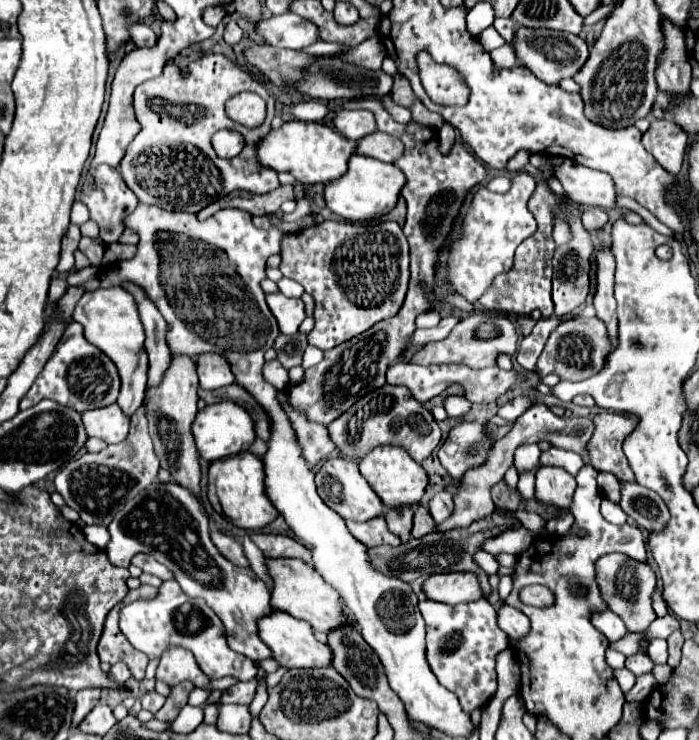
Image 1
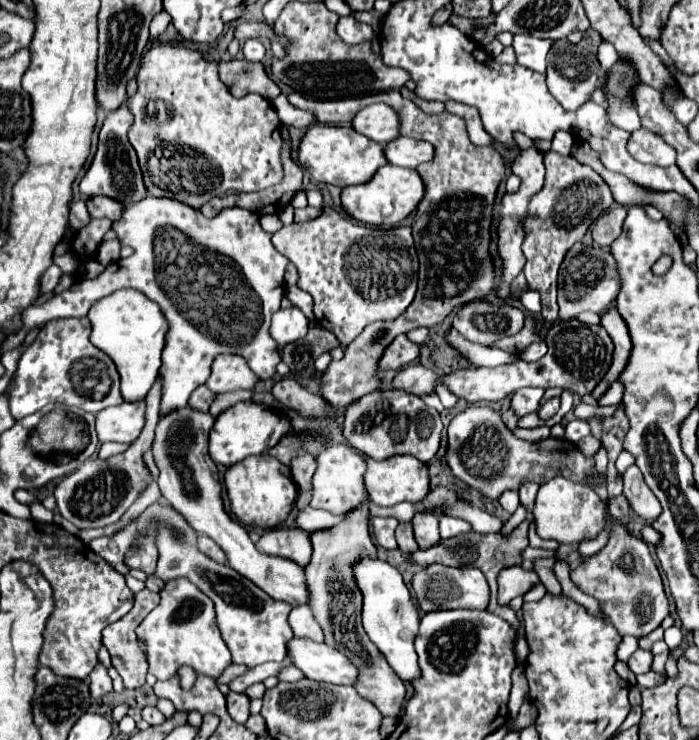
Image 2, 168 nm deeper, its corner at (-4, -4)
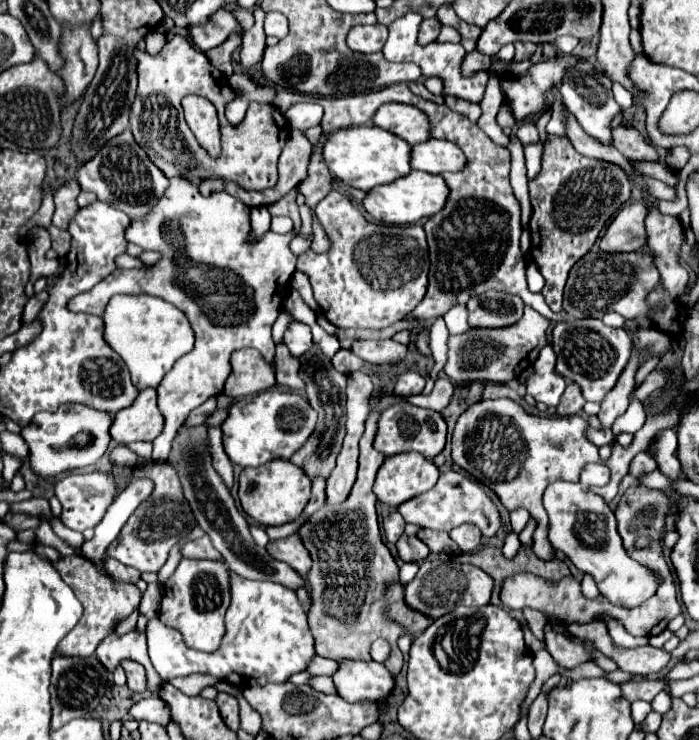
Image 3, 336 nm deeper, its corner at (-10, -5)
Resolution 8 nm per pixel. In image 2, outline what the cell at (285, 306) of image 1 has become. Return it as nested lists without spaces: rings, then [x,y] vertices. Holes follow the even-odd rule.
[[[288,308],[288,310],[278,310],[272,318],[270,324],[270,336],[280,344],[292,344],[300,338],[304,338],[308,332],[308,320],[298,308]]]

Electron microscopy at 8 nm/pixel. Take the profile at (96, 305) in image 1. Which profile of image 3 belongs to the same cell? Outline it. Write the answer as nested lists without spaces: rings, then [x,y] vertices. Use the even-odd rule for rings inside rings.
[[[114,295],[102,315],[104,319],[104,341],[124,359],[124,363],[130,369],[132,383],[138,391],[142,389],[156,389],[164,377],[166,371],[172,369],[176,359],[180,359],[184,353],[188,353],[194,347],[194,331],[186,319],[186,315],[174,307],[172,303],[152,297],[152,295]]]

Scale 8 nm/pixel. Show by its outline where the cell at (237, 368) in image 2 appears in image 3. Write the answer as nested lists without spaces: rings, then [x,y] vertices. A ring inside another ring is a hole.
[[[238,349],[232,353],[232,373],[224,383],[224,395],[228,397],[248,397],[272,389],[276,385],[274,367],[262,359],[256,349]]]

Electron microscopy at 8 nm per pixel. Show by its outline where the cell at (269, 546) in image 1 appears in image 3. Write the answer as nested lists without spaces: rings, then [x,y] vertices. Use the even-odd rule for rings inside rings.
[[[296,533],[296,535],[290,535],[290,537],[284,537],[284,539],[268,541],[266,551],[268,551],[274,559],[288,563],[288,565],[290,565],[292,569],[296,569],[302,577],[308,575],[310,565],[312,565],[312,559],[310,559],[306,547],[302,545],[302,539],[300,539],[298,533]]]

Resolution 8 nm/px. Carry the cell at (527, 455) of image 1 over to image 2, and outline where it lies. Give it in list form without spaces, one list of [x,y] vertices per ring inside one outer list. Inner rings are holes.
[[[526,482],[526,484],[518,490],[518,494],[520,494],[520,504],[526,508],[528,518],[532,518],[532,508],[534,508],[536,492],[538,492],[538,484],[532,484],[532,482]]]

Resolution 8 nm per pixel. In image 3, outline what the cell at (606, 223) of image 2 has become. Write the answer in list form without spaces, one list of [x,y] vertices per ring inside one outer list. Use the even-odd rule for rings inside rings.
[[[642,201],[630,205],[626,203],[606,227],[606,233],[600,239],[600,249],[606,253],[640,251],[646,239],[646,229],[644,229],[646,213],[648,213],[646,203]]]

